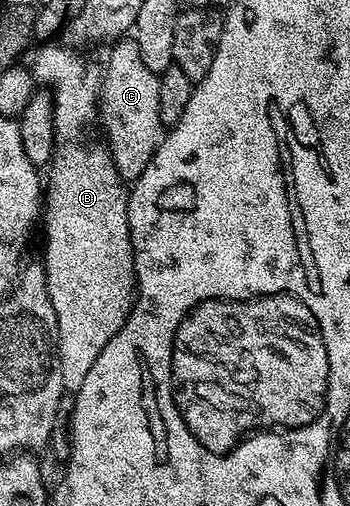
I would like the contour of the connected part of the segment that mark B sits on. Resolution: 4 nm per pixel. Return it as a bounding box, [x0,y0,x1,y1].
[31,44,137,392]

